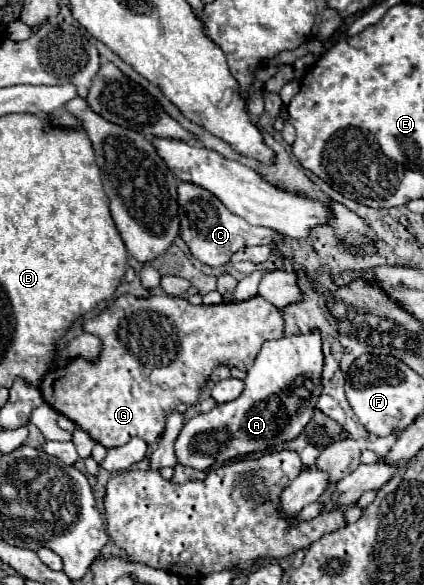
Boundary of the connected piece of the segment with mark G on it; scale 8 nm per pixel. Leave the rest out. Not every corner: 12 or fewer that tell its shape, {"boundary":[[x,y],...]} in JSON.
{"boundary":[[122,295],[38,389],[110,449],[284,335],[260,295]]}

